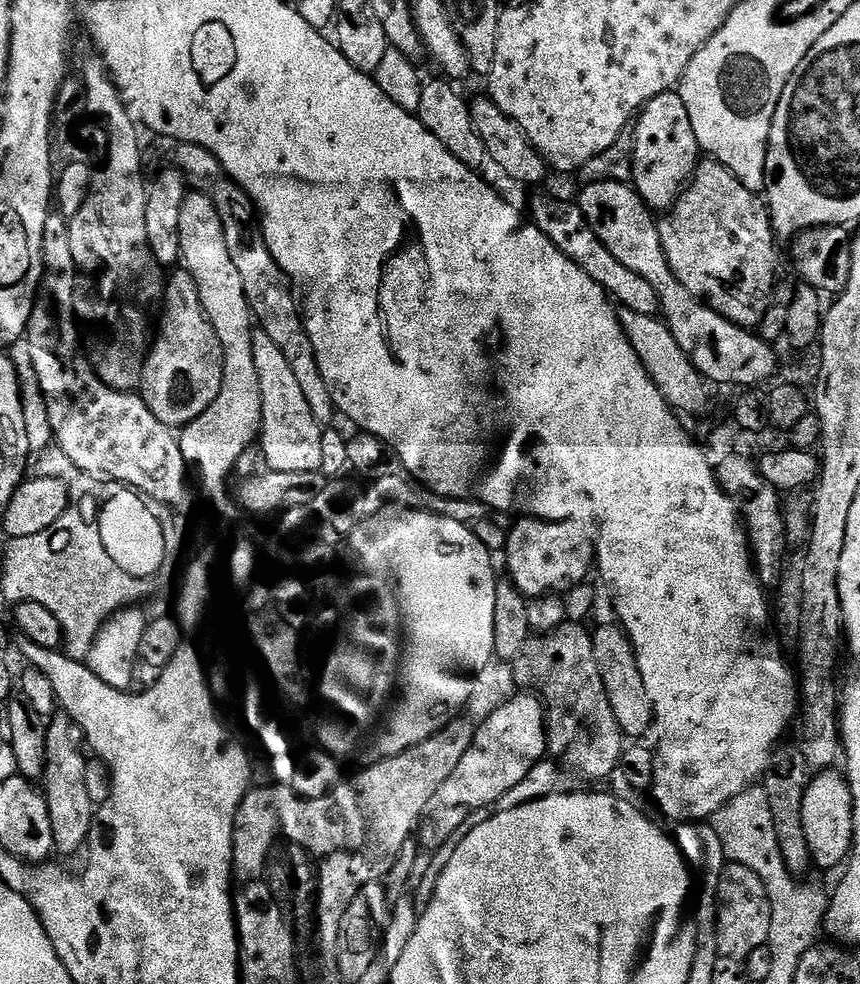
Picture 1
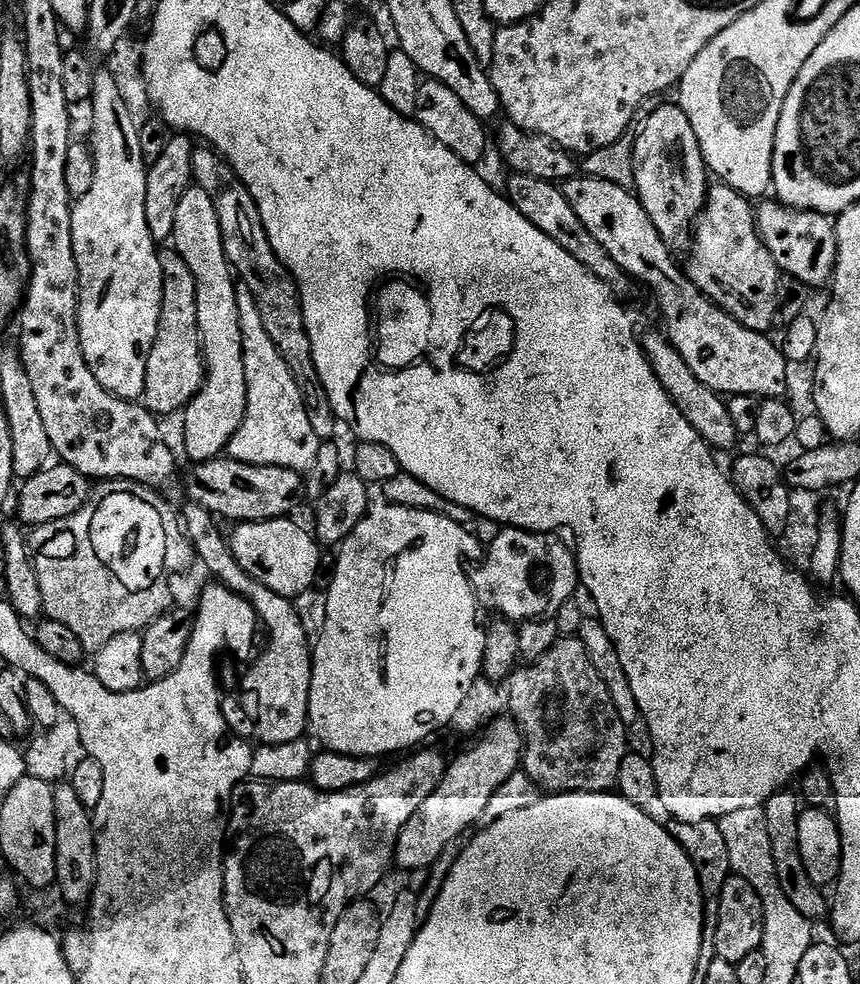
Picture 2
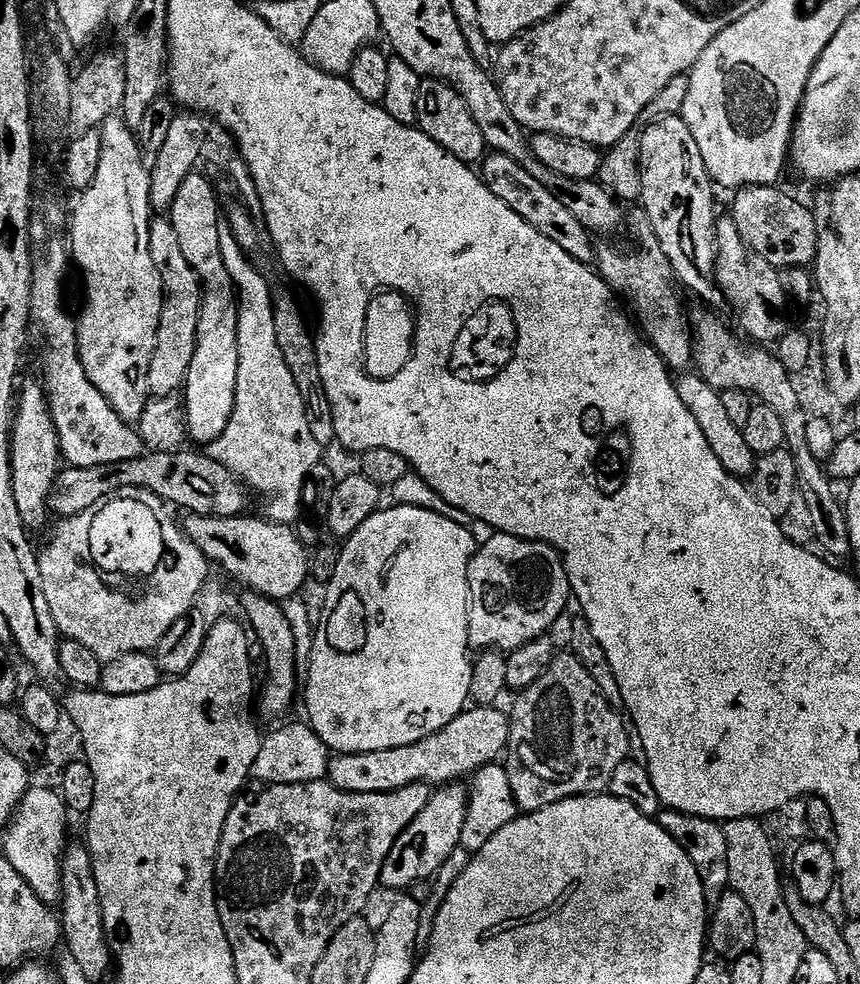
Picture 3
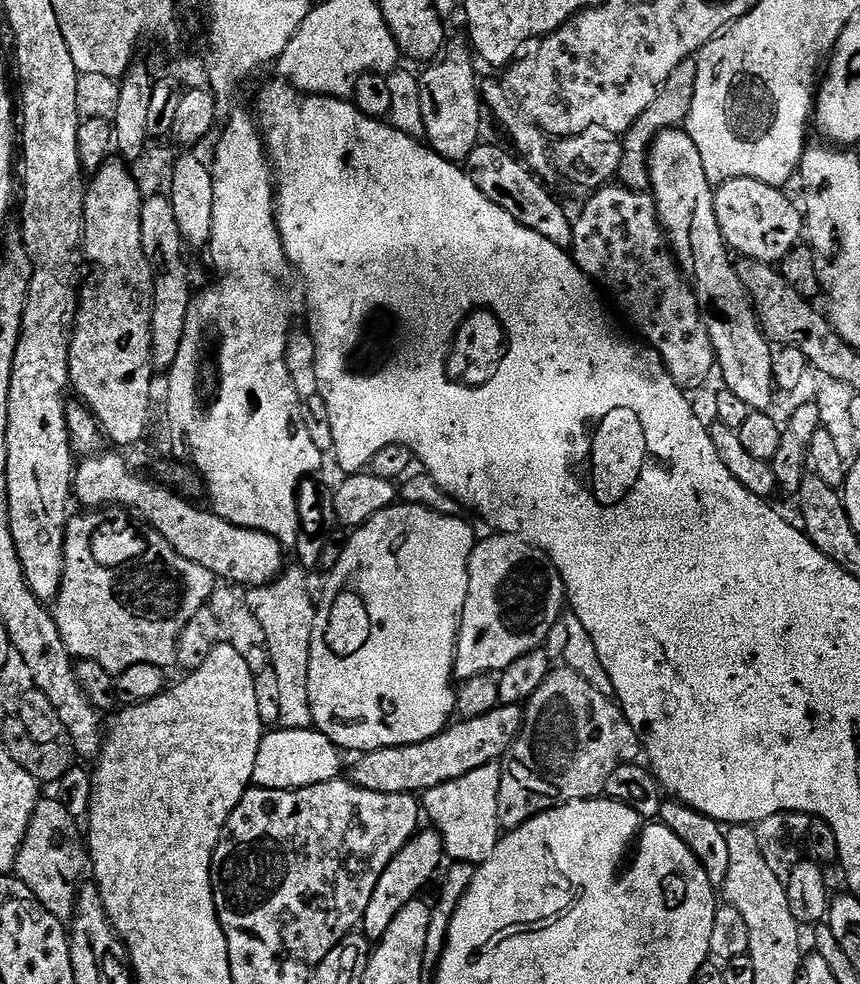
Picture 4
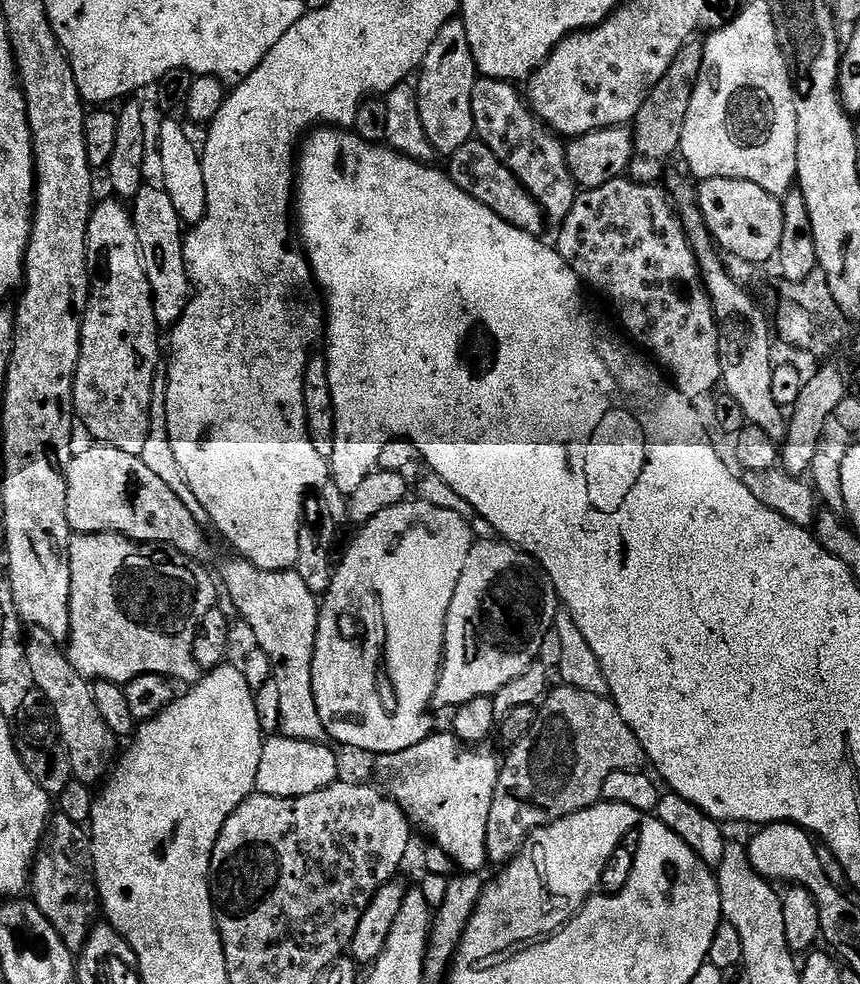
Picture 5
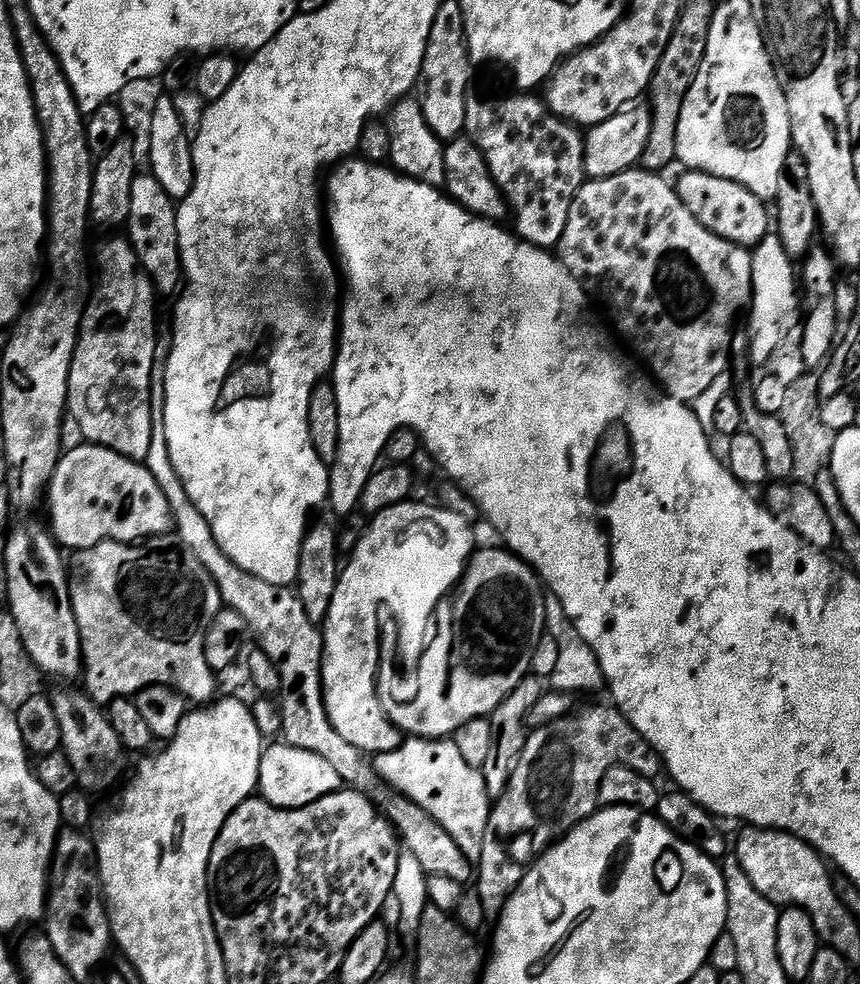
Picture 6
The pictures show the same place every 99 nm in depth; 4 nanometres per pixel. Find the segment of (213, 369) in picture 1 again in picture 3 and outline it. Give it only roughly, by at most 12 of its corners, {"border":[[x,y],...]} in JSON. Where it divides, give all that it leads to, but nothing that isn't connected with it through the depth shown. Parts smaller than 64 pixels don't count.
{"border":[[153,219],[164,305],[148,391],[183,389],[202,285],[171,219]]}

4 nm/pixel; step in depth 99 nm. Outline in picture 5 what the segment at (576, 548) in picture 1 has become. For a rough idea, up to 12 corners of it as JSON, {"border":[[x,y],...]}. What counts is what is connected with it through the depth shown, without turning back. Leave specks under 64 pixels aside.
{"border":[[499,538],[473,543],[435,703],[495,696],[537,663],[558,597]]}

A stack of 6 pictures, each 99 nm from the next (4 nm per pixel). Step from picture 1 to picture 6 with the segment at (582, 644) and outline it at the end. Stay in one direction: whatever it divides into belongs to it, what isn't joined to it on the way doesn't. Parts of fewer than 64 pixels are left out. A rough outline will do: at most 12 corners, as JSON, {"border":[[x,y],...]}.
{"border":[[619,708],[529,731],[474,880],[499,917],[602,778],[662,772]]}

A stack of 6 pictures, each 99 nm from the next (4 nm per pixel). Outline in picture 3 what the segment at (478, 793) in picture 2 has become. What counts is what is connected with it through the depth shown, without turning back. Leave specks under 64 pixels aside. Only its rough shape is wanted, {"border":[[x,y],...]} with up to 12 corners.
{"border":[[446,783],[394,842],[380,884],[412,890],[461,847],[469,789]]}

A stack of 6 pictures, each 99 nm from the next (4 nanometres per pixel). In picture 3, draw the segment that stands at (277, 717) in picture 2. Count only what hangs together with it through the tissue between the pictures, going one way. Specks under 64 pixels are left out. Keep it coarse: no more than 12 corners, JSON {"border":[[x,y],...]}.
{"border":[[239,593],[264,647],[258,708],[284,716],[298,700],[296,643],[277,601]]}

